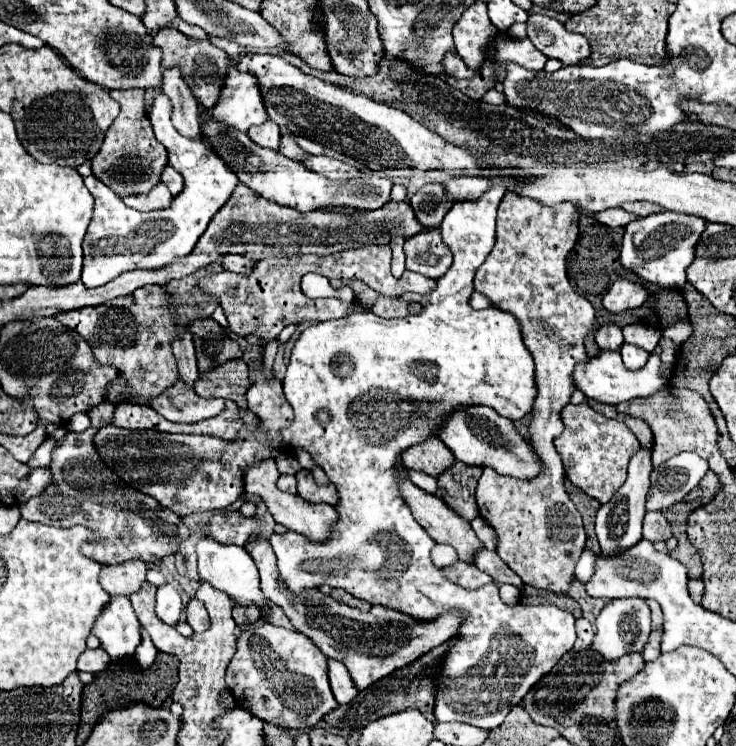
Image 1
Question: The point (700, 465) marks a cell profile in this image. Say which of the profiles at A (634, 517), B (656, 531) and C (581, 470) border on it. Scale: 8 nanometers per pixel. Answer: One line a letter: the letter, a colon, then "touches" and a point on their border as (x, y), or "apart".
A: touches (648, 490)
B: touches (656, 510)
C: apart

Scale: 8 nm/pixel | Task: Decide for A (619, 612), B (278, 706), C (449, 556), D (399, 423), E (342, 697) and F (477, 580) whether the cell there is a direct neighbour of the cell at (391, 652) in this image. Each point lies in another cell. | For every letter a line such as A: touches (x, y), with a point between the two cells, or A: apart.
A: apart
B: touches (311, 642)
C: apart
D: touches (425, 619)
E: touches (346, 669)
F: apart

